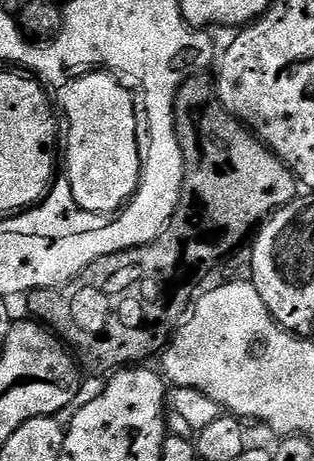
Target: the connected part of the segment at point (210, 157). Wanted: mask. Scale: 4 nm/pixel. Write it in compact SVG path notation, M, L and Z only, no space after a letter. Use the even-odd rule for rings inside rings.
M196 85L186 93L176 103L176 134L187 150L188 160L184 190L176 213L162 235L148 245L89 261L79 277L65 284L36 287L27 294L28 309L32 312L29 314L47 325L71 350L75 360L85 370L88 368L89 374L111 375L125 367L147 362L144 360L156 352L157 356L171 342L182 318L189 312L196 285L207 278L204 276L223 257L230 256L244 240L247 242L257 226L298 196L296 174L251 129L225 113L213 90L211 93L206 86Z

